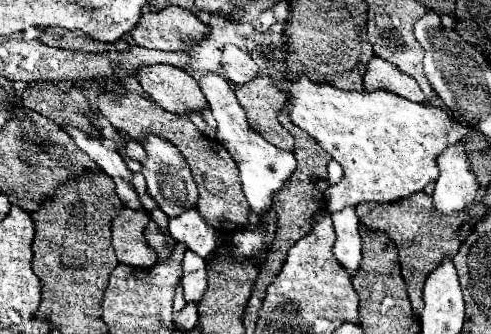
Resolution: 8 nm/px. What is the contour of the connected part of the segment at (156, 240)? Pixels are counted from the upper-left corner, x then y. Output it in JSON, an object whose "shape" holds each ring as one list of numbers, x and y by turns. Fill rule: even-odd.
{"shape":[[151,221,151,227,145,227,145,239,149,243,149,249,153,249,157,253,157,263,165,263,165,259,169,259,173,247,175,247,175,241,161,235,159,225,155,221]]}

